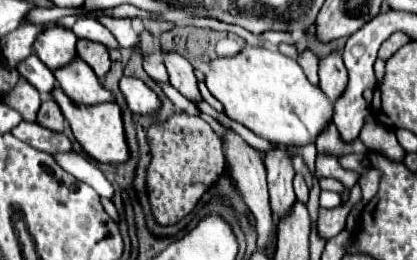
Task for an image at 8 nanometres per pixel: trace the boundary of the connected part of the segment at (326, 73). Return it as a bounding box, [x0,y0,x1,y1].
[319,53,347,103]

